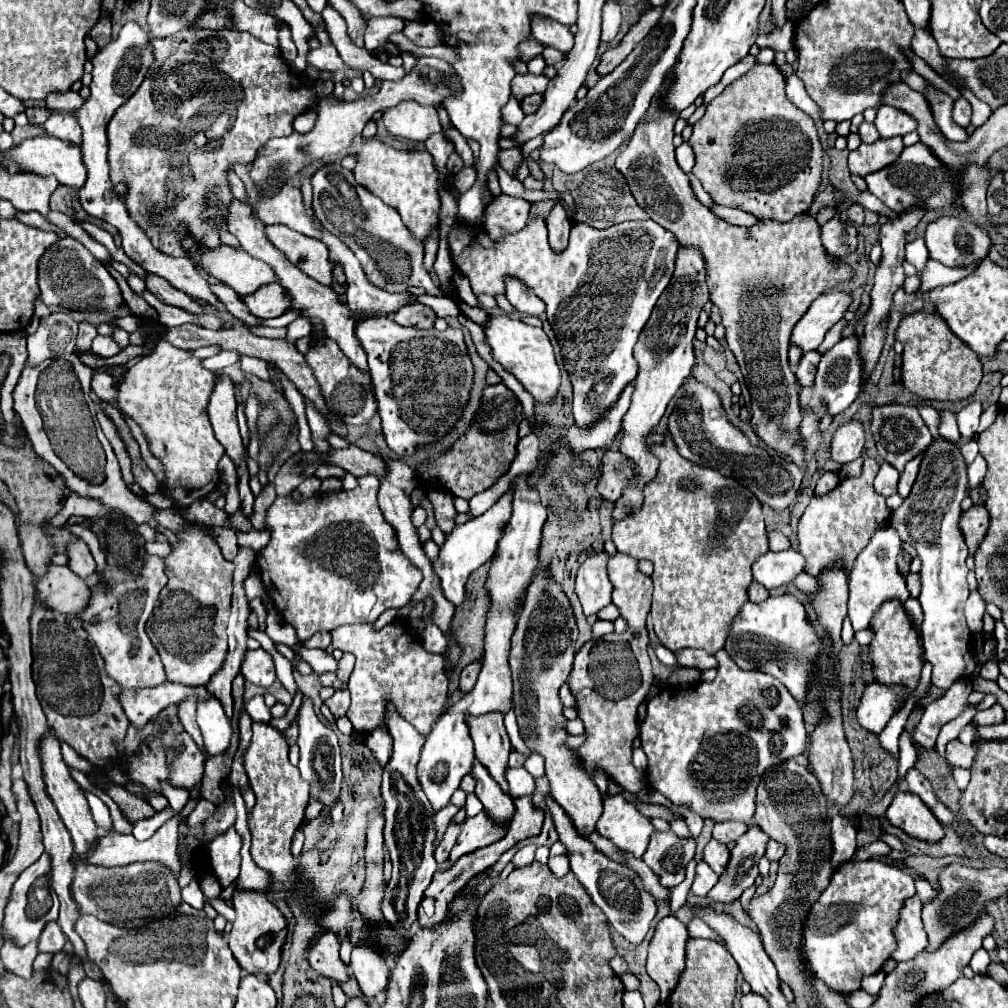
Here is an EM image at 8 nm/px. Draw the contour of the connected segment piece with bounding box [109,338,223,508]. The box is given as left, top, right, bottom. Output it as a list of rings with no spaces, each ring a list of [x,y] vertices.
[[[159,338],[153,354],[141,358],[127,370],[119,382],[115,400],[109,402],[121,418],[131,418],[141,428],[151,456],[163,464],[165,480],[161,488],[175,506],[187,508],[219,484],[217,466],[223,456],[223,446],[215,440],[211,422],[207,420],[211,392],[213,374],[201,366],[201,360]]]

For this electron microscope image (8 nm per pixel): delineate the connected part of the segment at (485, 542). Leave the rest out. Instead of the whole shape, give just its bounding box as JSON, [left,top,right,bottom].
[433,492,511,606]

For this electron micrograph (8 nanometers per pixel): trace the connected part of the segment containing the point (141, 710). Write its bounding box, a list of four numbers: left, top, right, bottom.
[119,682,209,726]

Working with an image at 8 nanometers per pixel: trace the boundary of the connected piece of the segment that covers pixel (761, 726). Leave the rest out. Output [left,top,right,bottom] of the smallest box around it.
[639,650,807,824]

